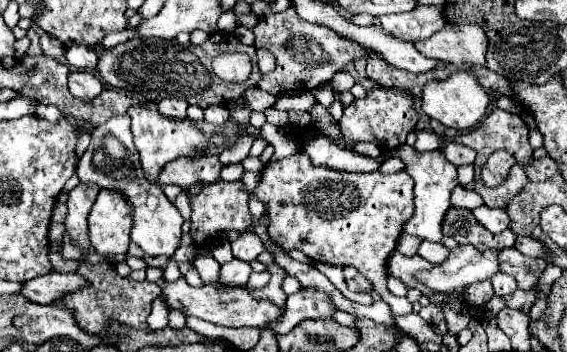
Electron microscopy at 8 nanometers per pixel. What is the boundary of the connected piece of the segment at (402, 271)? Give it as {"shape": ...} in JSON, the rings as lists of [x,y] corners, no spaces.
{"shape":[[[395,251],[388,259],[388,272],[392,276],[400,278],[407,288],[420,289],[422,295],[430,297],[434,291],[426,285],[422,285],[421,282],[414,278],[414,274],[418,270],[429,270],[432,267],[436,267],[436,264],[427,262],[419,255],[413,257],[406,257],[400,252]]]}

